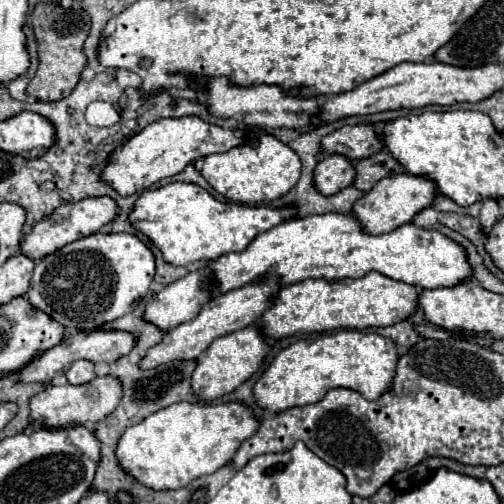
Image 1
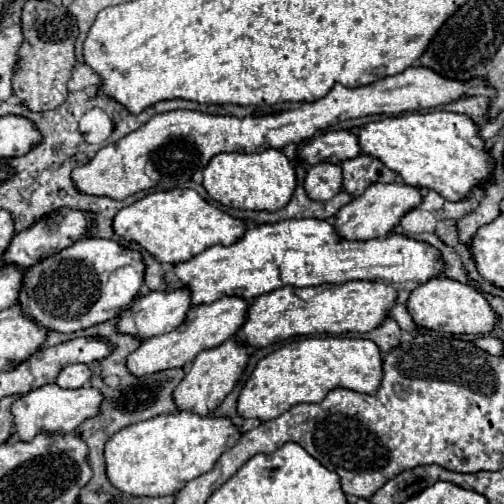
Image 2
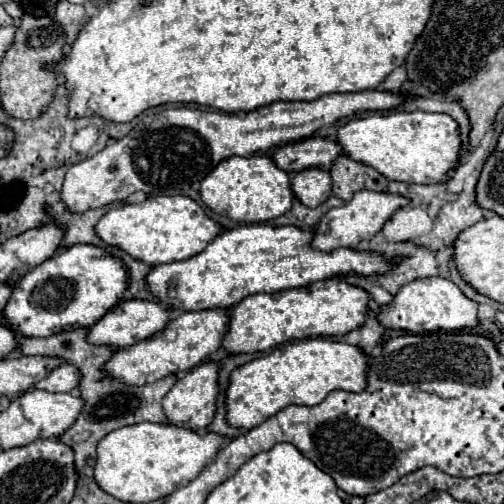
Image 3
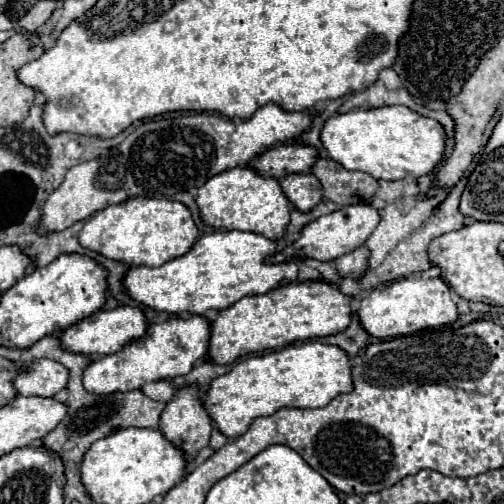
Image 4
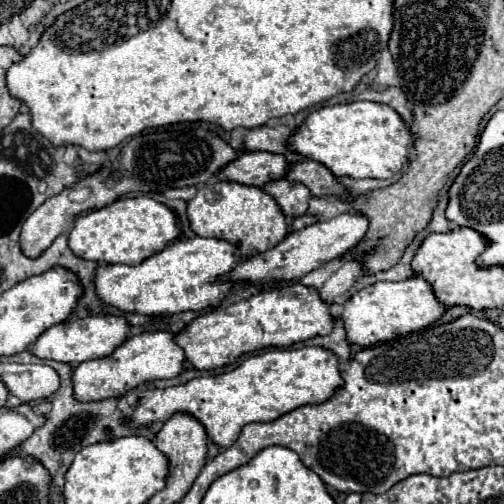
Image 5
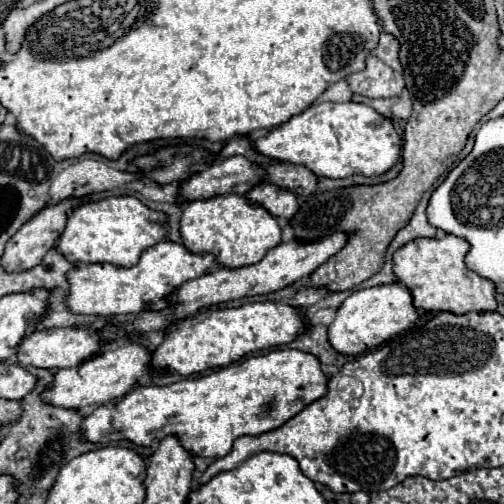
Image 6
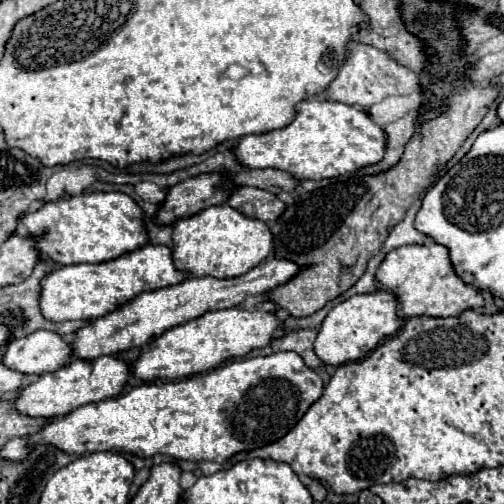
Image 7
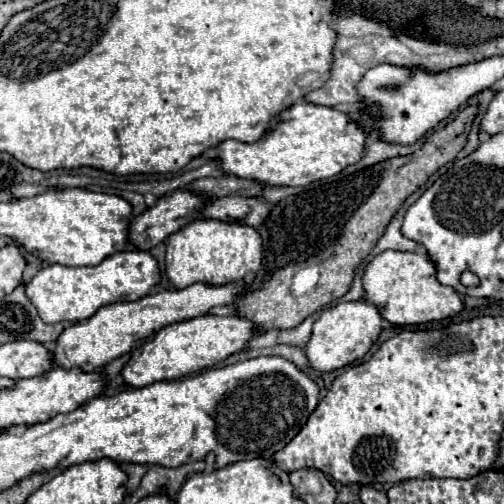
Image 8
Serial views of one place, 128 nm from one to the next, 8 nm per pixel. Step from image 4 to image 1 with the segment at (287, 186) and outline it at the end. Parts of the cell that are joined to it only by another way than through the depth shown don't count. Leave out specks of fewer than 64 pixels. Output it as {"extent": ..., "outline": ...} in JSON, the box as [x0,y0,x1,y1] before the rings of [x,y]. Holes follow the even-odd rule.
{"extent":[314,154,356,196],"outline":[[[330,154],[318,162],[314,170],[314,184],[322,194],[332,196],[350,186],[354,182],[354,176],[356,168],[352,160],[342,154]]]}

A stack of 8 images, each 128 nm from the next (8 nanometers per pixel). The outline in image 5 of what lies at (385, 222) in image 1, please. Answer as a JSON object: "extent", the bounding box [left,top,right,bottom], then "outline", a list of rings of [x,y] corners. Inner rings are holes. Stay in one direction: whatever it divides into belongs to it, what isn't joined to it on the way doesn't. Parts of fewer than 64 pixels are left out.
{"extent":[226,214,368,286],"outline":[[[340,214],[332,220],[316,222],[298,232],[290,232],[278,246],[246,258],[226,278],[232,282],[246,282],[246,286],[258,286],[262,282],[298,280],[304,274],[316,270],[318,266],[350,252],[364,238],[366,230],[368,230],[368,218],[362,214]]]}

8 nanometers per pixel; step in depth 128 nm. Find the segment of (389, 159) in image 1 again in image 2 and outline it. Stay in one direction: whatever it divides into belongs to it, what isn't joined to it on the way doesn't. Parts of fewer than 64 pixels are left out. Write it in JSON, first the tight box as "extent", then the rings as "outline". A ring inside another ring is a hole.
{"extent":[342,154,398,196],"outline":[[[360,154],[358,158],[346,160],[342,164],[344,172],[344,190],[352,196],[360,196],[374,182],[394,182],[398,174],[386,168],[378,158]]]}

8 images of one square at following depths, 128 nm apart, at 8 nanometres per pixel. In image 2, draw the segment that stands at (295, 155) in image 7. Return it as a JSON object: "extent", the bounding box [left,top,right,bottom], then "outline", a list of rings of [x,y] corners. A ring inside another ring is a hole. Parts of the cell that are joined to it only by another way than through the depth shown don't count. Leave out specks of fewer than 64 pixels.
{"extent":[360,110,492,202],"outline":[[[434,110],[370,122],[360,130],[360,146],[364,154],[382,160],[388,168],[398,172],[406,184],[436,190],[450,202],[468,200],[474,186],[486,184],[492,178],[492,156],[486,150],[480,128],[466,114]]]}

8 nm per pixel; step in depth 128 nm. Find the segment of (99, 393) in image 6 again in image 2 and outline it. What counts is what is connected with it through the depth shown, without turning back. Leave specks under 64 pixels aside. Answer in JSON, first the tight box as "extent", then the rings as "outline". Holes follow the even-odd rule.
{"extent":[128,296,248,376],"outline":[[[224,296],[210,304],[192,306],[188,312],[188,318],[184,324],[180,324],[176,330],[148,338],[142,342],[142,346],[128,356],[128,370],[134,376],[148,376],[152,372],[168,370],[168,368],[182,368],[190,364],[202,350],[214,348],[228,338],[232,338],[244,324],[248,312],[248,302],[240,296]]]}

